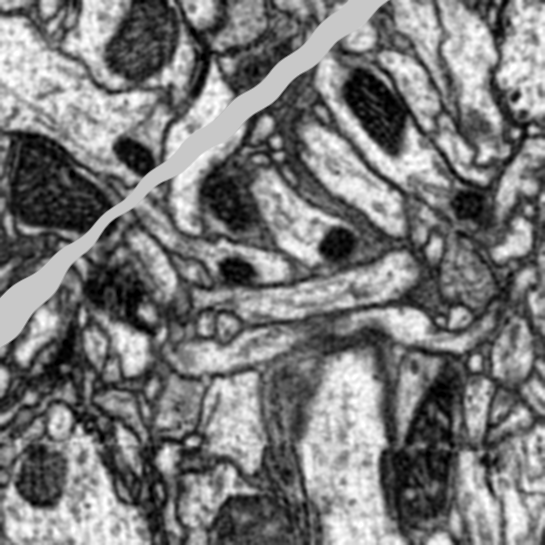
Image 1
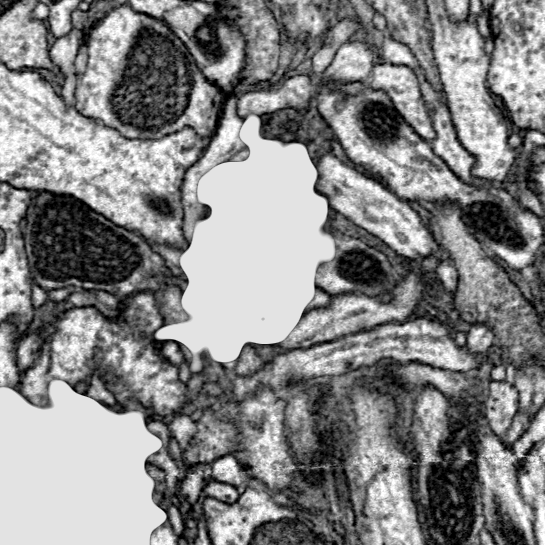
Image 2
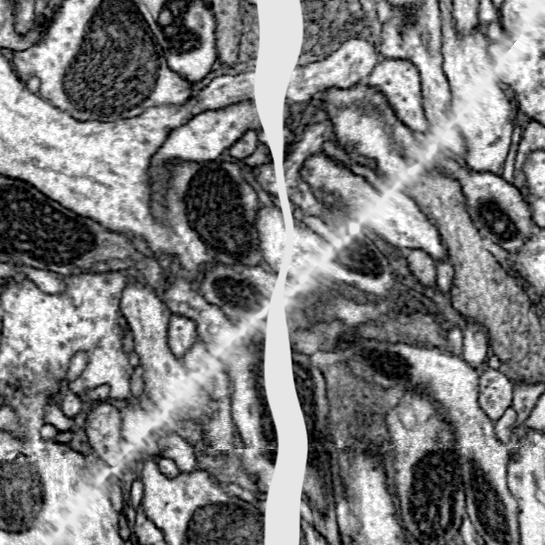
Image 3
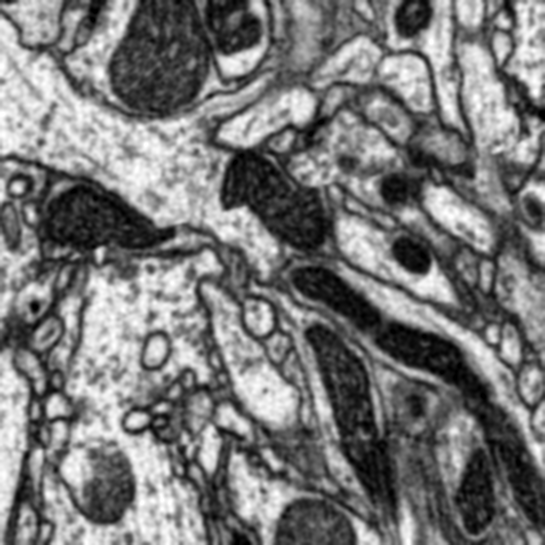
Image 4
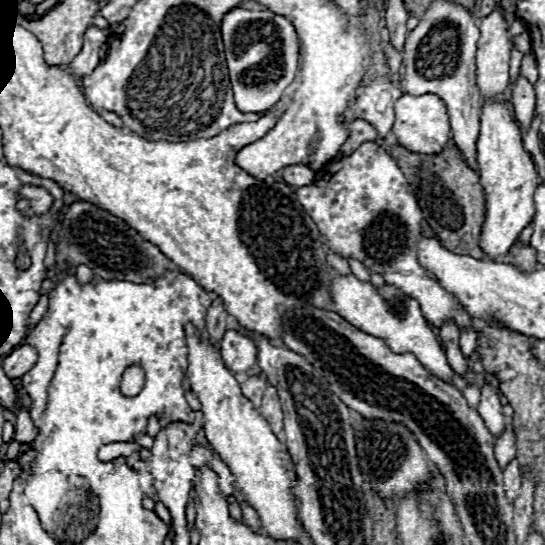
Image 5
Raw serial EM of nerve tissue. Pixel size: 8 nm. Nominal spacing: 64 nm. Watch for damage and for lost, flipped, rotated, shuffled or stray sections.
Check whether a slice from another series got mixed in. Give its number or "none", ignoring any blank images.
none

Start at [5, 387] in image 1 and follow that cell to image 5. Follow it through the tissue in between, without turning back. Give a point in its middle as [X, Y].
[2, 389]

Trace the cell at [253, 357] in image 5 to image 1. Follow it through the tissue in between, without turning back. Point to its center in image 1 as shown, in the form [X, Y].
[206, 324]

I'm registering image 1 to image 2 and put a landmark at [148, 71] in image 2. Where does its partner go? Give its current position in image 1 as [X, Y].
[139, 24]

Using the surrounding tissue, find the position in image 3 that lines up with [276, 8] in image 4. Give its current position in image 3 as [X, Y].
[229, 17]

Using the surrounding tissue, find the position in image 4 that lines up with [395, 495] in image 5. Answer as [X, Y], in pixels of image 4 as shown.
[427, 446]

